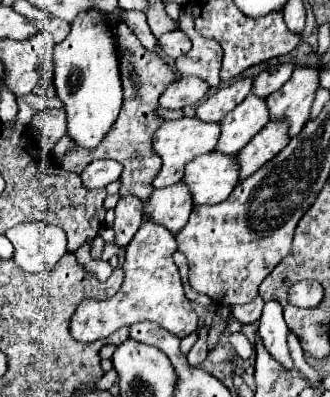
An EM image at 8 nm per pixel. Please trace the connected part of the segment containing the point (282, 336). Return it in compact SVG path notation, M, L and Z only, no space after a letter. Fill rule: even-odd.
M274 300L266 302L260 318L260 326L258 326L258 336L276 362L286 366L288 370L298 370L288 350L288 326L284 322L282 308L278 302Z

